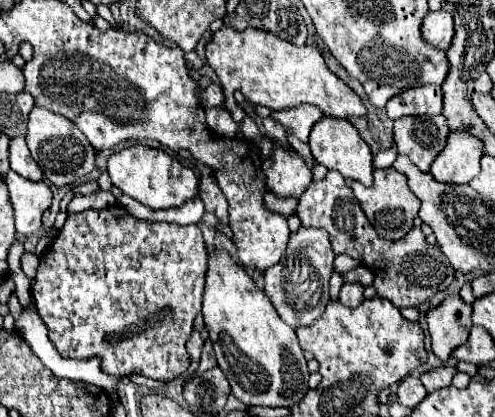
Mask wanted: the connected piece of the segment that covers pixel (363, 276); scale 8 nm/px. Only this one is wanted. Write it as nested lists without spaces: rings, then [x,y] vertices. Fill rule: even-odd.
[[[355,268],[355,270],[351,270],[351,272],[345,274],[345,280],[347,282],[361,282],[363,286],[371,286],[373,284],[373,278],[375,276],[367,268]]]

